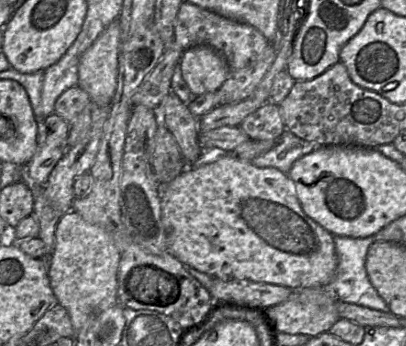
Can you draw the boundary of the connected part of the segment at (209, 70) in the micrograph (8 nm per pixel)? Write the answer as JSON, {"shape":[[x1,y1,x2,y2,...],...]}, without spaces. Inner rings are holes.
{"shape":[[197,45,185,50,179,66,194,96,217,91,231,73,223,55,208,45]]}

